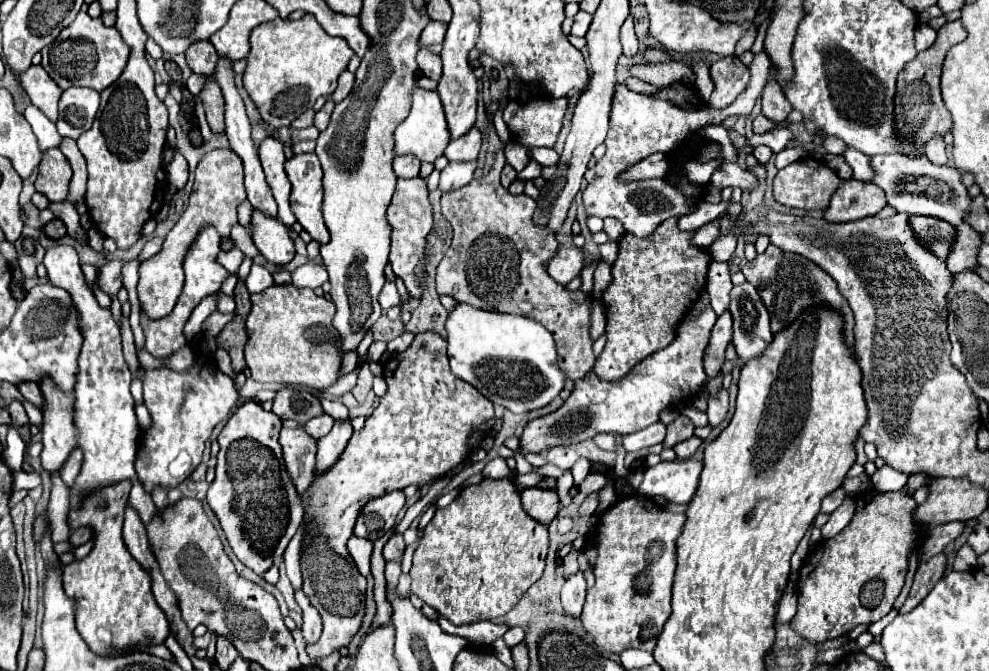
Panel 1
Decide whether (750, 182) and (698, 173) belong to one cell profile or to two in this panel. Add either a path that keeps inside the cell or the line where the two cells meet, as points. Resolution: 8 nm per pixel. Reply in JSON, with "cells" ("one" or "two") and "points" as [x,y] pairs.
{"cells":"two","points":[[710,183],[711,176],[717,170],[717,167],[719,167],[720,162]]}

